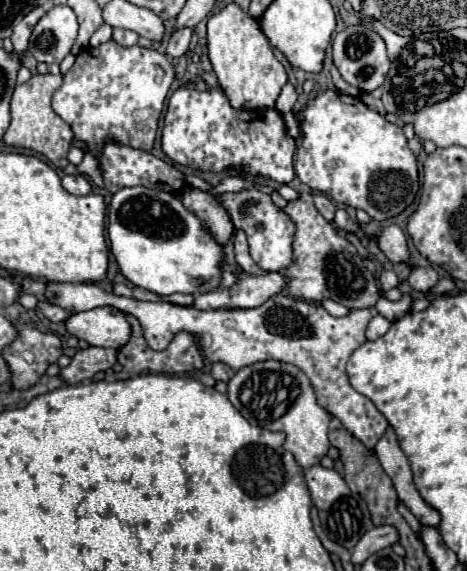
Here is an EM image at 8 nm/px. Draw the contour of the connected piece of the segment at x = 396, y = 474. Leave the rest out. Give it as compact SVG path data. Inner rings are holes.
M388 427L384 431L384 435L376 443L374 451L376 451L384 471L390 475L390 479L396 487L398 499L404 501L404 505L418 517L418 521L422 525L434 525L436 527L440 521L440 515L430 505L426 505L426 501L420 497L418 489L414 487L410 463L408 463L406 455L402 453L392 427Z

